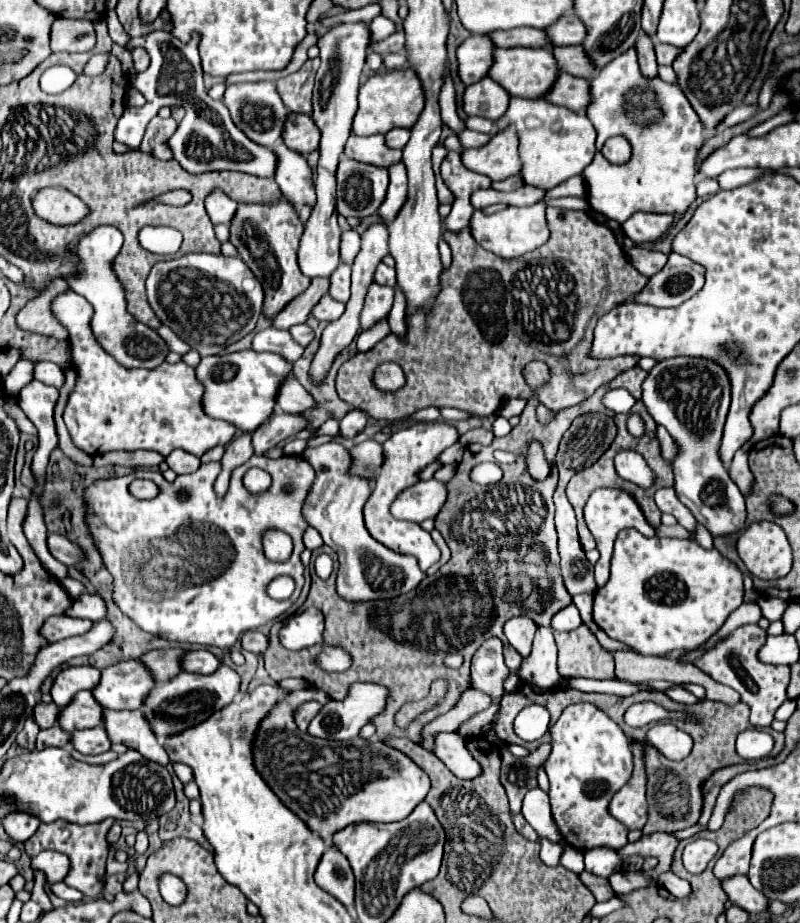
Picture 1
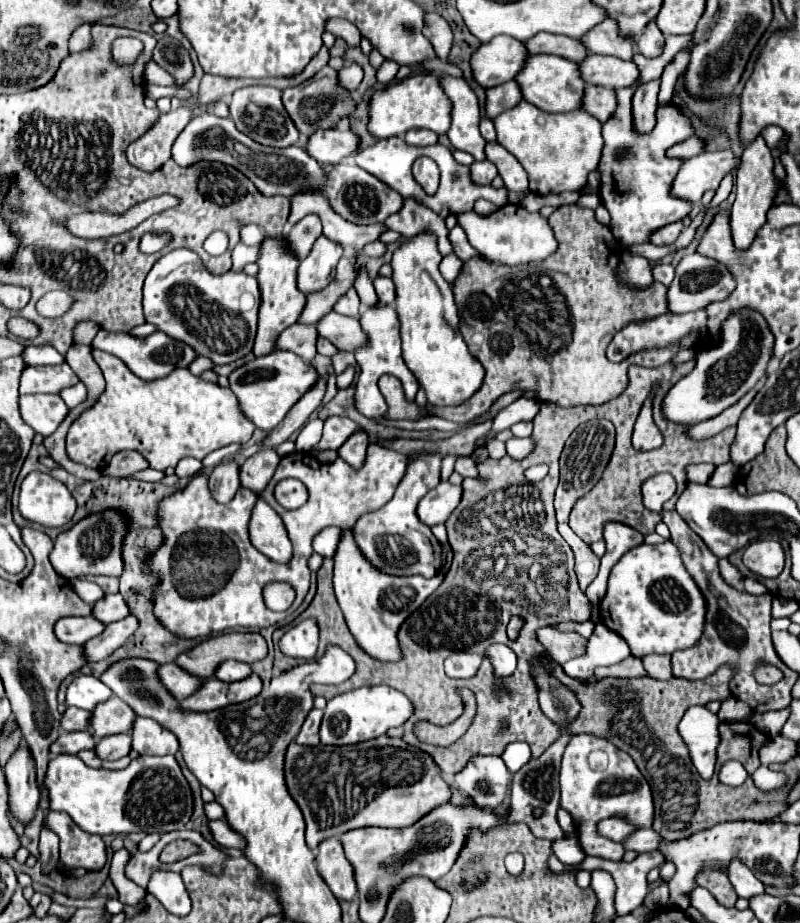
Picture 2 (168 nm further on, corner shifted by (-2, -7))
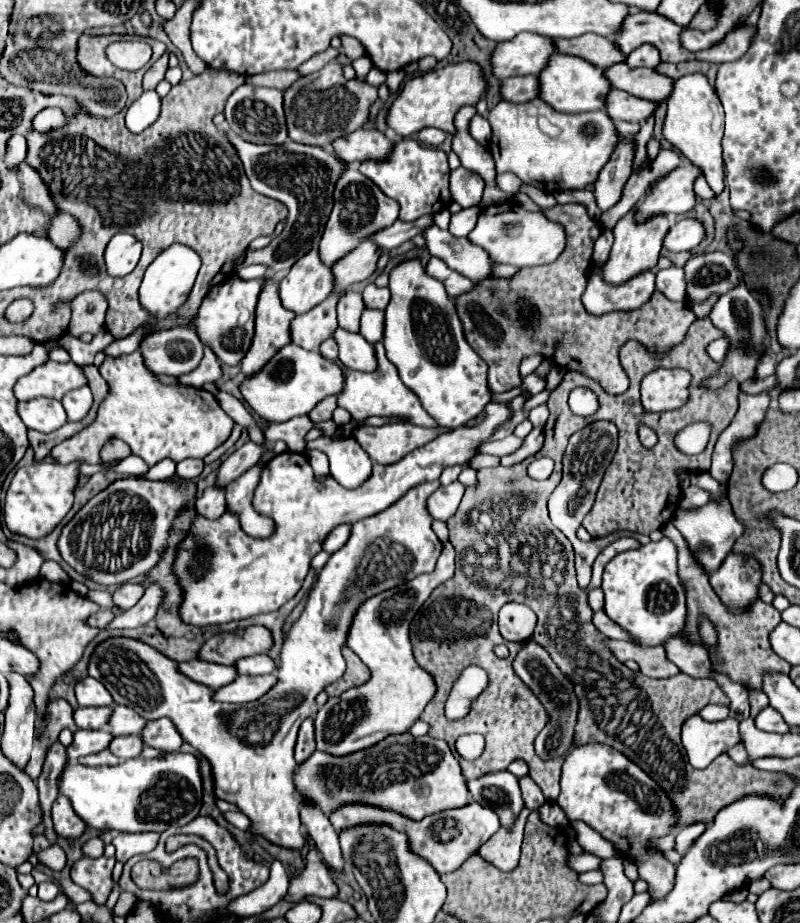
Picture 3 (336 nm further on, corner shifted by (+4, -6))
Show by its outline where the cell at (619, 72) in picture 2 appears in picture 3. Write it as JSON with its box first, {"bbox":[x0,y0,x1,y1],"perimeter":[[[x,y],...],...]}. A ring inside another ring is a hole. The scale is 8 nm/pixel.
{"bbox":[604,63,674,103],"perimeter":[[[616,63],[616,67],[606,67],[604,77],[612,83],[614,89],[628,91],[630,95],[636,95],[640,99],[652,99],[654,103],[668,99],[674,85],[670,77],[664,77],[654,69],[646,67],[632,69],[626,63]]]}

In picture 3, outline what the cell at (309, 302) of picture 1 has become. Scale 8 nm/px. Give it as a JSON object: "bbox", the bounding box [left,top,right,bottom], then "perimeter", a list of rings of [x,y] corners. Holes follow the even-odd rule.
{"bbox":[332,241,380,295],"perimeter":[[[370,241],[360,243],[356,249],[352,249],[348,255],[344,255],[344,259],[336,261],[332,265],[332,273],[334,273],[334,295],[336,291],[346,291],[350,289],[354,283],[368,279],[374,269],[376,269],[376,261],[380,255],[380,247],[376,247]]]}

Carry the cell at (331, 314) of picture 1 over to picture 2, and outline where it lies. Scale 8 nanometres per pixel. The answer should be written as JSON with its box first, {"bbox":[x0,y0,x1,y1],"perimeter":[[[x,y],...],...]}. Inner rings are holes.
{"bbox":[318,312,368,352],"perimeter":[[[336,312],[326,314],[318,322],[318,332],[344,352],[356,352],[358,348],[368,344],[368,336],[360,328],[360,322],[356,318],[338,316]]]}

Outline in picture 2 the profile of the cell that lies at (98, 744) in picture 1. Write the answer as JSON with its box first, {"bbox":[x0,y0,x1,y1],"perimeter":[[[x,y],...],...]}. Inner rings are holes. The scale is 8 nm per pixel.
{"bbox":[96,734,132,760],"perimeter":[[[116,734],[116,736],[106,736],[96,744],[96,754],[102,760],[120,760],[130,754],[132,750],[132,736],[130,734]]]}

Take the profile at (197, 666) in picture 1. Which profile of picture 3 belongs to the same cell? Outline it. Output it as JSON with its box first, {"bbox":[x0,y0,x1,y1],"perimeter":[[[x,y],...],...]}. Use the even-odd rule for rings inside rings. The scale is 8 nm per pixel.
{"bbox":[236,655,276,675],"perimeter":[[[254,655],[236,661],[236,675],[266,675],[276,669],[274,661],[268,655]]]}

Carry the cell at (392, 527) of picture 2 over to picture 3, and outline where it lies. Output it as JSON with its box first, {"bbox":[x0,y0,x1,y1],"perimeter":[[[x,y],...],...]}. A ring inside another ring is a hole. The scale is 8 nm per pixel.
{"bbox":[90,481,442,851],"perimeter":[[[438,481],[420,483],[388,511],[356,521],[348,543],[330,555],[310,591],[308,605],[286,635],[278,681],[272,691],[244,705],[214,703],[212,689],[190,681],[178,673],[176,663],[146,643],[112,637],[96,647],[90,657],[90,677],[98,679],[112,695],[114,703],[132,707],[144,719],[172,719],[186,743],[208,759],[214,777],[214,793],[236,805],[250,821],[250,833],[264,837],[284,849],[302,851],[300,801],[294,795],[294,743],[300,723],[316,713],[316,695],[344,675],[346,661],[340,647],[356,607],[390,587],[412,581],[420,573],[430,573],[442,551],[442,543],[432,531],[432,517],[426,511],[426,497],[440,487]]]}

